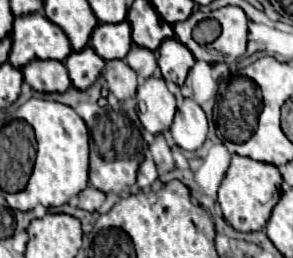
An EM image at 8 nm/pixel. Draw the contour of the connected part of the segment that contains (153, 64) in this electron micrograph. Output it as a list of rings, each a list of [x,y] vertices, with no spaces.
[[[132,45],[130,53],[126,55],[124,61],[138,73],[138,77],[142,81],[148,79],[148,77],[160,77],[160,69],[158,69],[156,55],[150,49]]]

